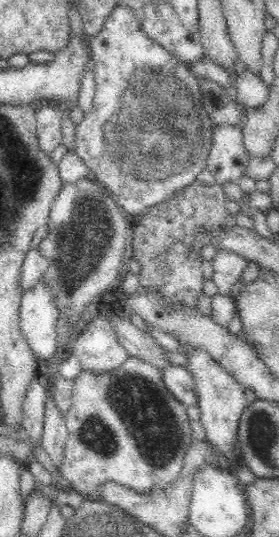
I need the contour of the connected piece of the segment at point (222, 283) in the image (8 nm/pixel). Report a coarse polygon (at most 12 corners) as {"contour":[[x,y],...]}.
{"contour":[[218,250],[211,280],[230,293],[247,266],[238,254]]}

